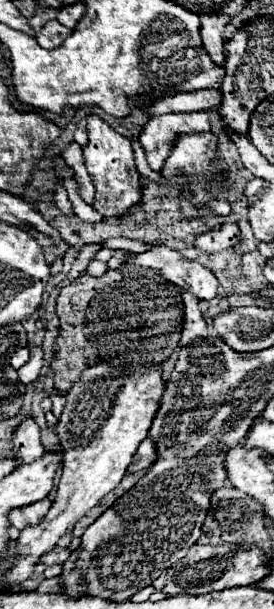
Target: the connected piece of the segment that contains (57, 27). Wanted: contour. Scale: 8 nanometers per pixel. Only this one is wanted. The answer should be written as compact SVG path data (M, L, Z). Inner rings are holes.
M52 19L52 21L48 21L48 23L36 33L36 41L38 41L38 45L44 47L44 49L54 49L54 47L58 47L58 45L66 39L68 33L70 33L68 27L64 27L64 25L58 23L56 19Z

